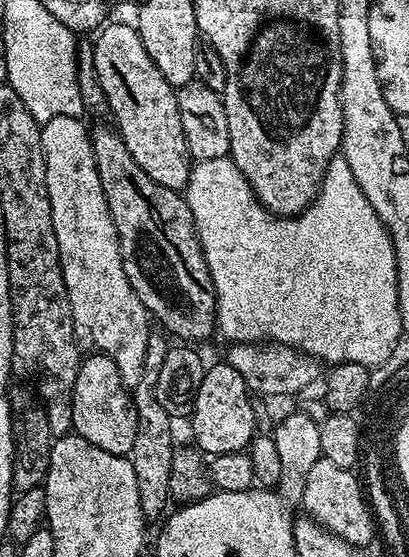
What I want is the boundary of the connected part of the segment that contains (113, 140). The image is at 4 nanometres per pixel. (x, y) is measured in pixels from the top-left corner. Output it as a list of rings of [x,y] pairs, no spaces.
[[[93,124],[90,129],[94,163],[98,179],[102,179],[102,191],[106,195],[116,233],[120,237],[120,258],[126,279],[130,279],[130,287],[134,287],[136,298],[144,304],[149,318],[167,330],[173,338],[180,337],[176,339],[184,343],[206,340],[211,333],[217,332],[216,288],[210,279],[210,271],[206,267],[204,252],[196,234],[194,215],[187,201],[177,190],[162,187],[162,183],[154,183],[154,179],[150,179],[150,175],[146,175],[146,171],[134,163],[134,155],[130,155],[126,143],[111,124],[96,124],[100,125]]]

